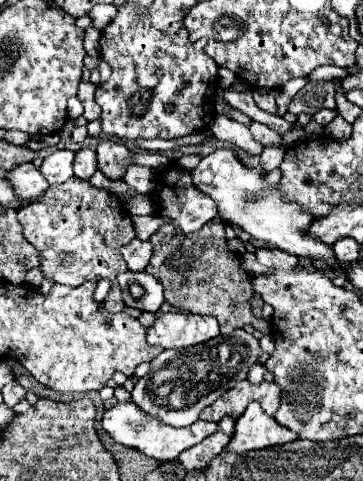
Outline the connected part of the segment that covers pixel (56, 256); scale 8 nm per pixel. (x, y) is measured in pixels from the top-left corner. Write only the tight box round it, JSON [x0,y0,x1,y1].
[18,148,136,312]

